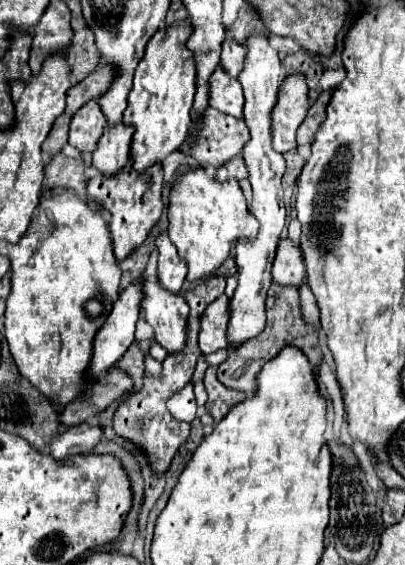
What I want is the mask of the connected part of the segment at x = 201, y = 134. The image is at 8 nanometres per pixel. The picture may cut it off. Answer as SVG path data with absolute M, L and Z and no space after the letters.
M207 107L199 115L199 123L195 125L195 137L193 137L191 147L189 147L189 137L187 137L187 141L179 147L179 151L183 151L189 157L193 157L203 169L207 169L207 167L215 167L217 169L217 165L223 165L231 157L241 153L243 145L247 143L247 137L249 137L249 129L247 129L243 119L237 119L237 117L231 117L227 113L217 111L213 107Z

